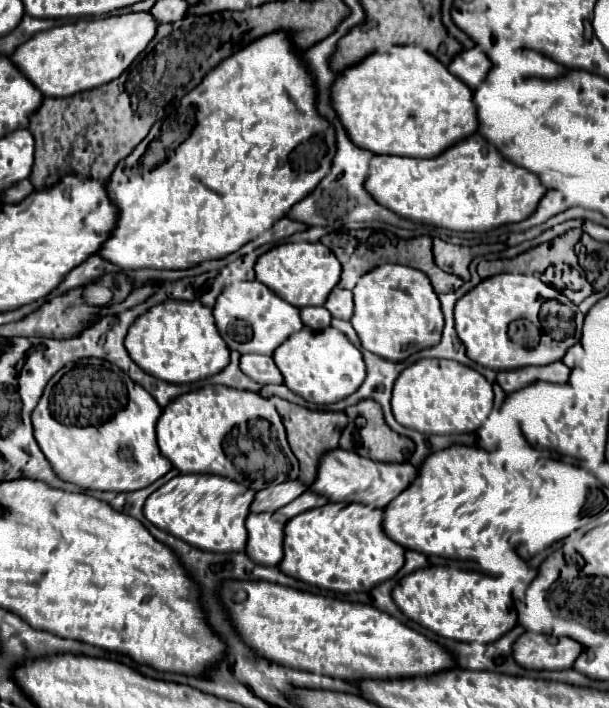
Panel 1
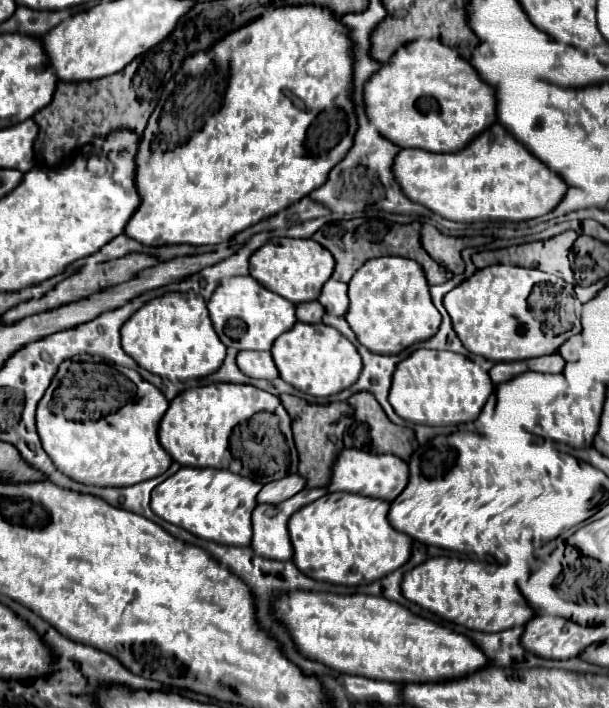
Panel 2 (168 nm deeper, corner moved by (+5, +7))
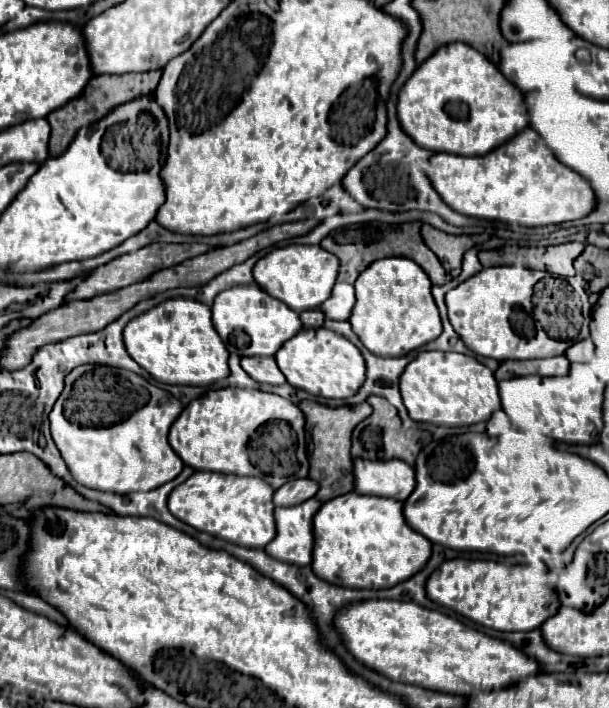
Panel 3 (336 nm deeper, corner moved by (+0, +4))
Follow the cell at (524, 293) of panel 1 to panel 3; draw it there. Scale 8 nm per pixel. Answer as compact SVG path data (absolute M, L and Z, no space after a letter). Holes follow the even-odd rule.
M493 266L483 268L447 292L445 302L449 322L471 352L503 362L559 356L571 346L571 340L549 338L545 328L533 318L533 304L511 304L531 302L533 286L537 284L535 280L539 280L537 276L543 276L543 272L529 270L525 266Z

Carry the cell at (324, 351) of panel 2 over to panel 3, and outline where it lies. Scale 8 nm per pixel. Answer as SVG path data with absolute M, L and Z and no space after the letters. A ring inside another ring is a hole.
M303 328L299 334L295 334L295 338L291 338L279 348L275 360L289 384L313 396L349 398L359 390L365 378L365 362L359 348L341 334L327 328L319 330Z

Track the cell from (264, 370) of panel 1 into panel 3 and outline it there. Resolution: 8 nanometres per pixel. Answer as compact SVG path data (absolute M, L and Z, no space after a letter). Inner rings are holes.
M243 358L241 368L257 382L285 384L285 376L279 370L275 358Z

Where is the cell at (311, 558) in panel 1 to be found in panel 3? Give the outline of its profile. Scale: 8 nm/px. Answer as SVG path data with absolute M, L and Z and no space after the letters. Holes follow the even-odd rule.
M349 492L321 506L313 518L315 548L311 568L319 578L347 588L391 588L417 574L431 558L433 544L415 532L405 516L403 502L393 498Z

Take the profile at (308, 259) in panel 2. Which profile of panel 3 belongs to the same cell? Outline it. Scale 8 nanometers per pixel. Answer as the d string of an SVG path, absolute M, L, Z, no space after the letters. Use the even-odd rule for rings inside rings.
M289 244L271 250L263 256L257 266L253 268L253 278L267 294L285 302L291 310L303 312L319 308L323 300L329 298L333 284L337 280L339 260L331 252L323 250L321 246L303 246L303 244Z

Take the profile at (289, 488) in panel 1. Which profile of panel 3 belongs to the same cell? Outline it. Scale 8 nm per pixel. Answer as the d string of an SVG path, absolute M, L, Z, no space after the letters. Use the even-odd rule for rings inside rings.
M301 478L295 482L287 482L287 486L281 486L275 492L275 504L277 506L297 506L309 498L313 498L319 490L319 484L311 478Z

